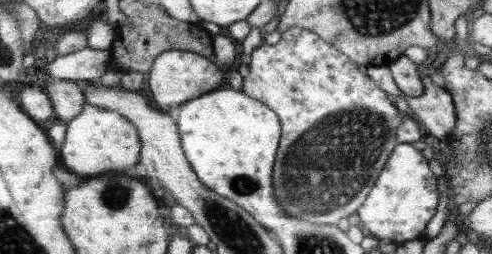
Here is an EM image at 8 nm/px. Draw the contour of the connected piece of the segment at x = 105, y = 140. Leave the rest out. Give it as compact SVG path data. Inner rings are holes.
M85 104L81 114L66 123L63 146L58 151L61 162L79 176L97 176L103 172L127 170L139 163L140 138L133 123L119 116L117 112Z

